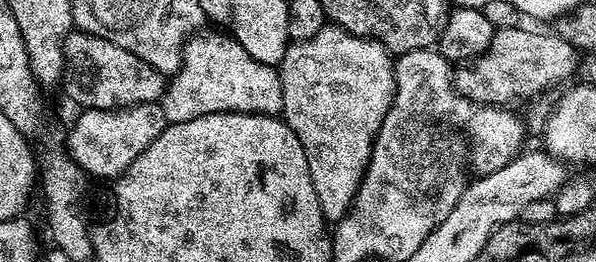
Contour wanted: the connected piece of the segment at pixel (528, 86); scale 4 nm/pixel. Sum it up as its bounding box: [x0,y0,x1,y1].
[453,26,580,106]

